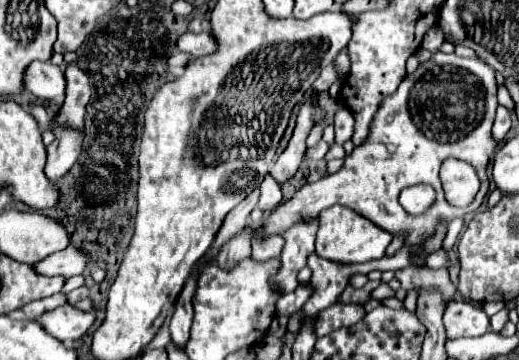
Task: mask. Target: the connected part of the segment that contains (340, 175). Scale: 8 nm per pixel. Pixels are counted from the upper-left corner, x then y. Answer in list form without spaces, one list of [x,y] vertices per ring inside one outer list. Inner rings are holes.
[[[435,52],[427,62],[421,62],[413,74],[405,76],[391,98],[383,100],[373,118],[367,142],[345,158],[343,168],[313,184],[301,186],[291,200],[281,202],[265,216],[259,228],[261,236],[283,234],[299,222],[315,220],[321,210],[343,204],[393,236],[401,236],[405,240],[403,246],[413,254],[413,264],[425,266],[427,252],[423,250],[423,244],[433,236],[437,224],[447,226],[457,216],[477,212],[489,190],[485,170],[497,148],[497,142],[491,138],[497,106],[497,80],[495,70],[489,64],[479,58],[459,58],[457,54]],[[449,156],[469,162],[481,180],[481,190],[467,208],[455,208],[443,196],[439,166]],[[413,184],[431,184],[437,190],[435,206],[419,216],[405,212],[399,204],[401,190]]]

